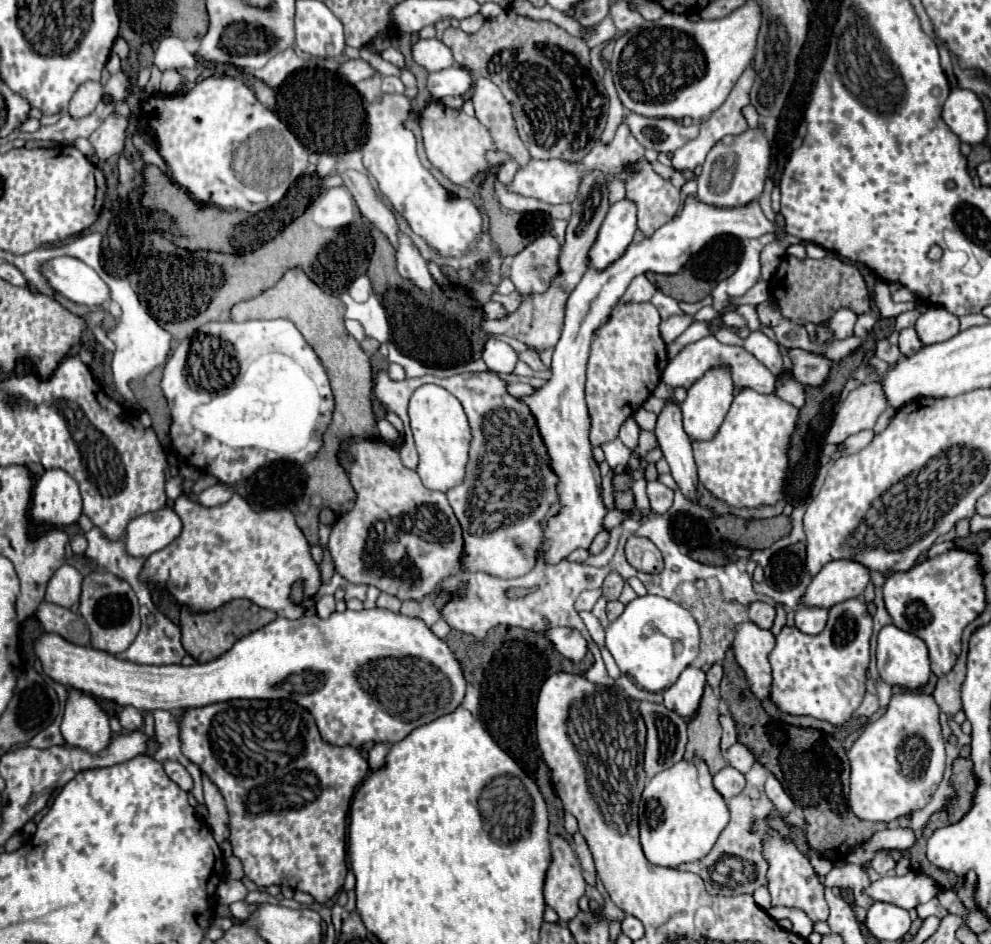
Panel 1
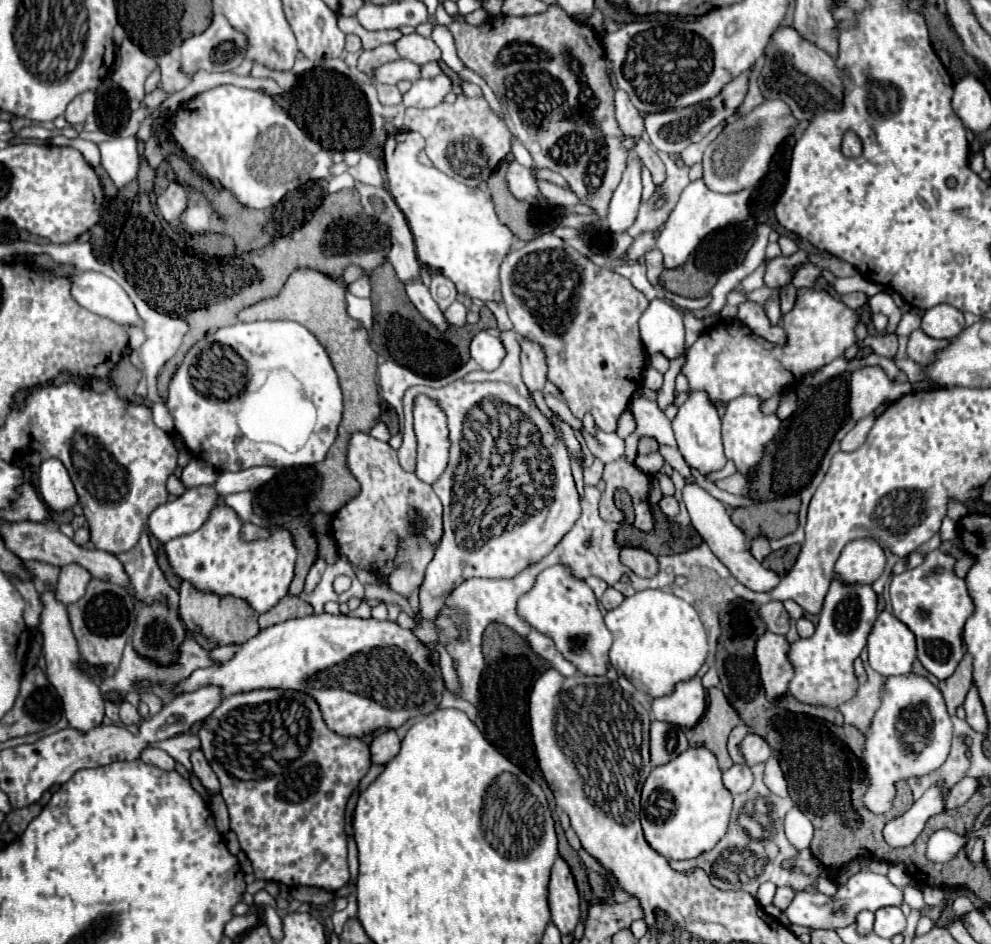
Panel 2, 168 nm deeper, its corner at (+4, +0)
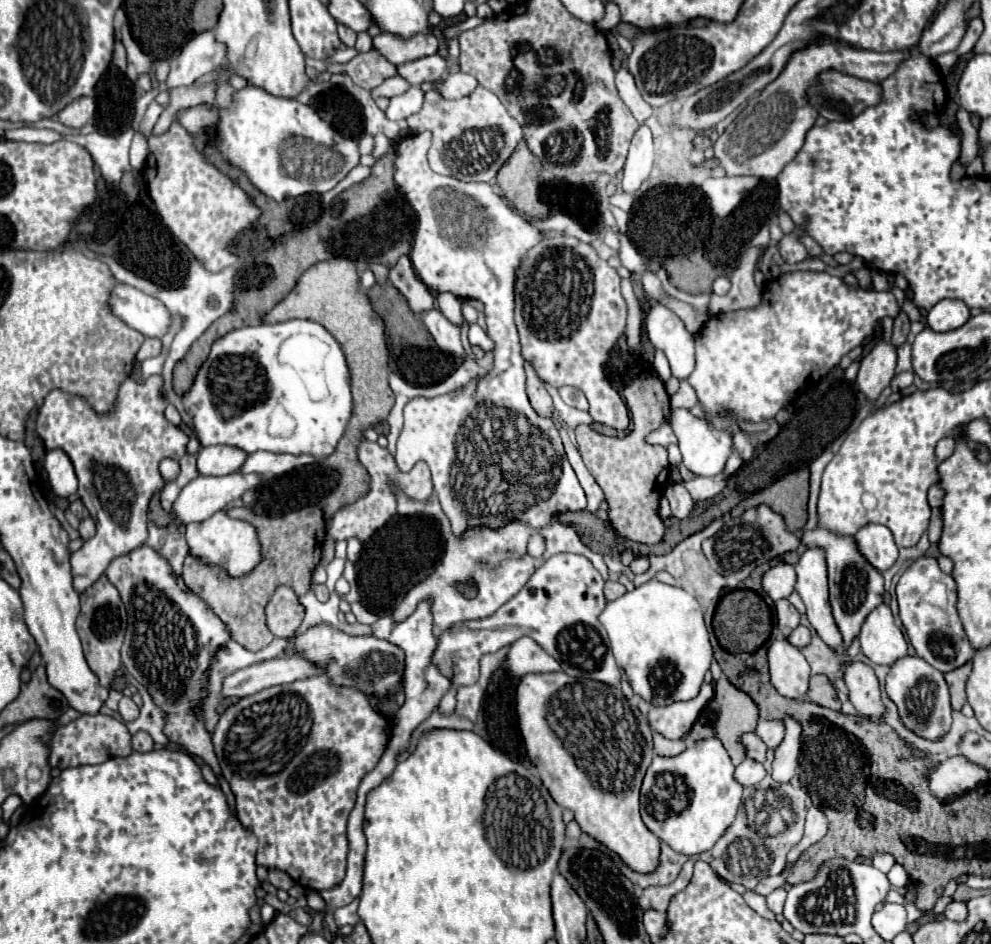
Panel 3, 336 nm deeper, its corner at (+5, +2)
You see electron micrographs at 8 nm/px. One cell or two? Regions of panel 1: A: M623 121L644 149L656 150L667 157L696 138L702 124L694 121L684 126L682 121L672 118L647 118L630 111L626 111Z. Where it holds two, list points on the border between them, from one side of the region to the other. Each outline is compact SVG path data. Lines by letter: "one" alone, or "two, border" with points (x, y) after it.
A: one

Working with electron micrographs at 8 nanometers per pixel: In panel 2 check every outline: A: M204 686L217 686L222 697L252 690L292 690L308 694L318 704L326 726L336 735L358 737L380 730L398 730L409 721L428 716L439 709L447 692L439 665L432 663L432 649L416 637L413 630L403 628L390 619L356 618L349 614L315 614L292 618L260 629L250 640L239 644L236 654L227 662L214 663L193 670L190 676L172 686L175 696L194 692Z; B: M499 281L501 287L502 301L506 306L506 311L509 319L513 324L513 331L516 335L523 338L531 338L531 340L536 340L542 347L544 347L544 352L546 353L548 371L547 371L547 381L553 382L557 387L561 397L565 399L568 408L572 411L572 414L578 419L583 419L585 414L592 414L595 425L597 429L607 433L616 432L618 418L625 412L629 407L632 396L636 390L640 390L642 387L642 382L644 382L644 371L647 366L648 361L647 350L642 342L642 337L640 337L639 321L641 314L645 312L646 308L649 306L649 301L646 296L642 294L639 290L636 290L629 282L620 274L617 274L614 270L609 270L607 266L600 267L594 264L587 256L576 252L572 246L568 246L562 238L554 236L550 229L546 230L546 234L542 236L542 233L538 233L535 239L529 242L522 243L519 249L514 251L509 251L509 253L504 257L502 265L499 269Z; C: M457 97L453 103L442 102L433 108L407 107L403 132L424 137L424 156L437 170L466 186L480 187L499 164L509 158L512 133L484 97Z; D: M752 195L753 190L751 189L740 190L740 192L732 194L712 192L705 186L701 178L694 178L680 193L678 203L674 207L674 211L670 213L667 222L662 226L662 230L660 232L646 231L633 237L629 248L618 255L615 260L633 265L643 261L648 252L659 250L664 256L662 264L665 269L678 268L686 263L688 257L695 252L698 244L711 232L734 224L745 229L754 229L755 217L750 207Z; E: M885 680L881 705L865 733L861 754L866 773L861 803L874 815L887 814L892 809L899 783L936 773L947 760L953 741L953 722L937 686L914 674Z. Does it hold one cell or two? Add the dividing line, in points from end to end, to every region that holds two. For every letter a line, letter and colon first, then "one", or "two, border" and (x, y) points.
A: one
B: one
C: one
D: one
E: one

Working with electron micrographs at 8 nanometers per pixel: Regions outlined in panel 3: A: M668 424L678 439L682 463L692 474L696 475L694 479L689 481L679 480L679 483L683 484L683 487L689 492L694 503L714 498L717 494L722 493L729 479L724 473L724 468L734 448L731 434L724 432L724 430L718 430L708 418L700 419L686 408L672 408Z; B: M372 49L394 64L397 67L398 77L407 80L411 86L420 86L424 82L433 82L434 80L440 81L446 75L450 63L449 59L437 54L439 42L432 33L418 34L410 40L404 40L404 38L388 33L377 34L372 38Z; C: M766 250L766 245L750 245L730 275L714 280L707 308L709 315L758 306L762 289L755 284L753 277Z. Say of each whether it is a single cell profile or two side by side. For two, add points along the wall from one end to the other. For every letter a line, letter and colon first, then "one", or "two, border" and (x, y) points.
A: two, border (723, 473), (709, 476), (696, 476)
B: two, border (436, 53), (419, 57), (397, 67)
C: two, border (730, 275), (730, 288), (723, 294), (712, 293)

